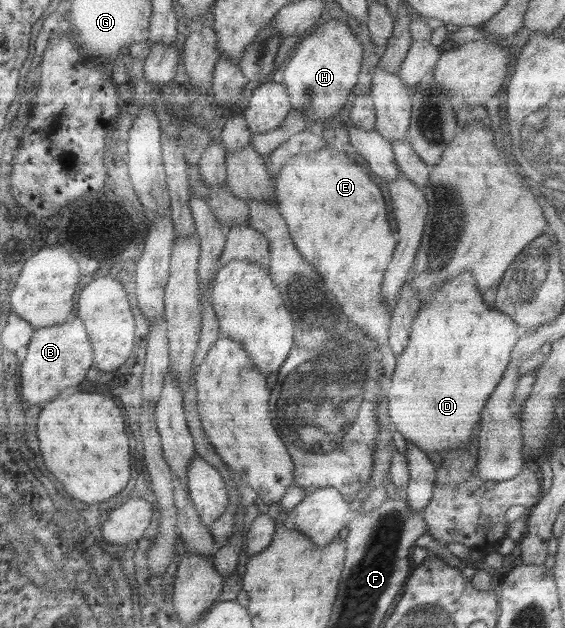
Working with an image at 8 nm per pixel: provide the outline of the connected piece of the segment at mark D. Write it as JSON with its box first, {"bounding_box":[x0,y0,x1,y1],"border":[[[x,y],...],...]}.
{"bounding_box":[385,272,517,456],"border":[[[462,272],[442,283],[430,299],[418,307],[410,325],[408,341],[400,355],[395,356],[390,389],[385,396],[387,416],[395,431],[426,454],[434,452],[442,456],[466,447],[477,432],[480,406],[500,381],[517,337],[516,323],[502,311],[488,310],[470,273]]]}

